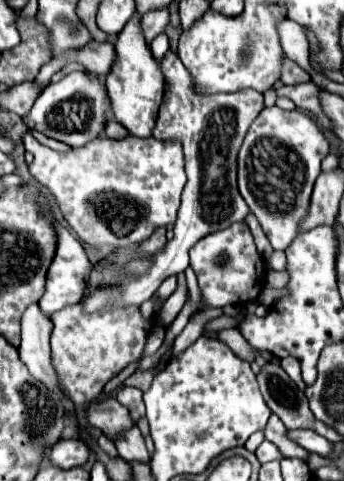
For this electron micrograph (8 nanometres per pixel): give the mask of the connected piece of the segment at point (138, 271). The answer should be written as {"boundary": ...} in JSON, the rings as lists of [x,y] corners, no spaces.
{"boundary":[[[173,50],[163,56],[161,70],[165,74],[167,88],[151,136],[157,140],[179,138],[183,142],[187,172],[187,186],[183,190],[179,214],[173,228],[175,236],[161,252],[153,254],[151,260],[131,262],[127,266],[133,274],[131,280],[125,278],[117,286],[107,286],[91,294],[85,300],[85,312],[95,312],[107,306],[141,306],[157,292],[159,284],[167,276],[181,274],[189,266],[189,248],[197,240],[201,240],[201,236],[227,228],[233,222],[241,222],[249,214],[249,208],[237,190],[237,154],[251,122],[263,110],[263,94],[253,88],[241,88],[231,94],[195,94],[191,76]]]}

